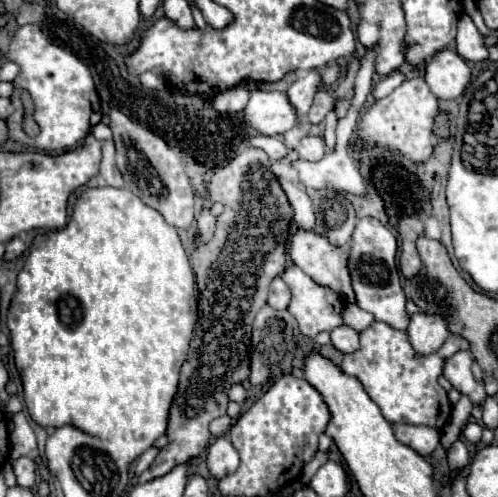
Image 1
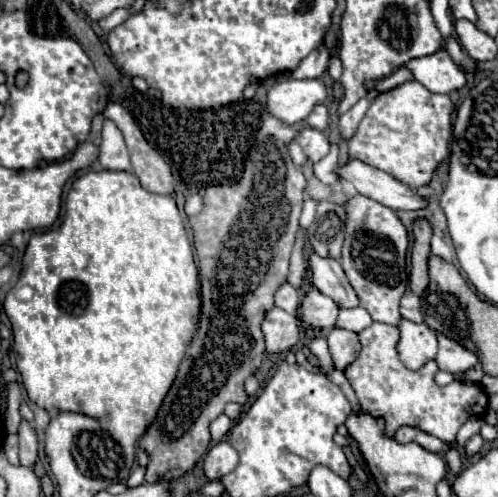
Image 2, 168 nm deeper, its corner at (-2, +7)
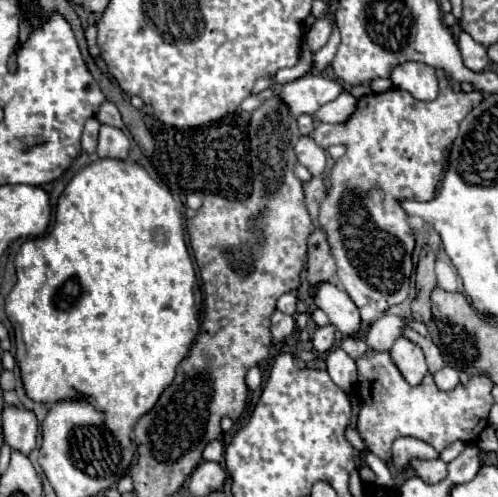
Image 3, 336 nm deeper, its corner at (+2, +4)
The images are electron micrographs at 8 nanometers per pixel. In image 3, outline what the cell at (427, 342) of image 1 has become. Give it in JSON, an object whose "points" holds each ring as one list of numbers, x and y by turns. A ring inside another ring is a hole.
{"points":[[398,338,394,342,394,346,390,348,390,358,400,370,400,374,404,376,404,380,412,386,418,386,422,378,428,374,428,366,422,350,406,338]]}

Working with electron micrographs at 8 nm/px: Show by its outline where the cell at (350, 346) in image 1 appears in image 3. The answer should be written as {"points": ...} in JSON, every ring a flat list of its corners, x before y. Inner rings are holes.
{"points":[[334,348,328,352,326,356,326,366,328,366,328,374,332,378,332,382,344,390,346,394,354,392,356,388,356,362,342,350,342,348]]}

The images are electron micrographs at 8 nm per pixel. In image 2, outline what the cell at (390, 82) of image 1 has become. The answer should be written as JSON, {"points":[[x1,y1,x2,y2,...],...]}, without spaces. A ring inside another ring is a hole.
{"points":[[376,89,368,91,368,93,350,109,350,111,346,111,346,113,340,117,338,129,340,129,340,135,342,135,344,139,350,139,350,137,354,135,354,131,356,131,360,119,364,117,364,113,368,111,368,107,372,105,372,101,374,101,378,95,380,95,380,93,378,93]]}

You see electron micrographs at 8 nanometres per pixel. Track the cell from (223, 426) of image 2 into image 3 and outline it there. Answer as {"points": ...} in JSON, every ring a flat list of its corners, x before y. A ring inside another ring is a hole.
{"points":[[214,440,204,448,204,460,212,460,212,462,222,462,224,460,224,446]]}

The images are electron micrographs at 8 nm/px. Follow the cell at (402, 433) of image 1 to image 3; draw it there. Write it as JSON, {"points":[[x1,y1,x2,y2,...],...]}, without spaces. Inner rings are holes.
{"points":[[398,438,392,446,392,462,396,466,396,470,404,472,410,468,410,460,430,460,430,458,438,458,438,452,416,438]]}

